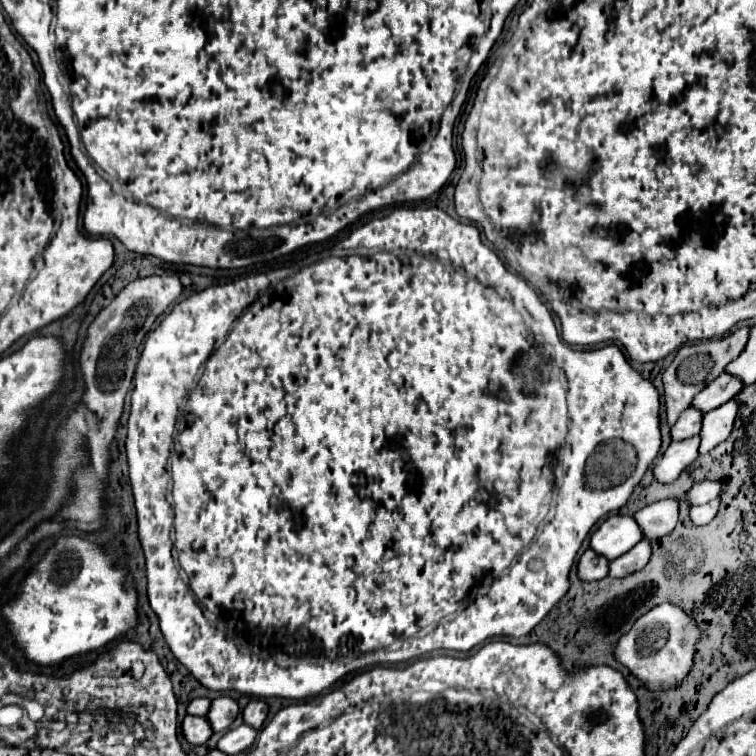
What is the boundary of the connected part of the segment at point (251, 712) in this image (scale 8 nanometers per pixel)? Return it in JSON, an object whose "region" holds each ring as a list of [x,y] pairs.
{"region":[[[251,700],[245,706],[245,710],[243,710],[243,720],[245,720],[245,724],[253,726],[255,730],[259,730],[263,726],[265,718],[267,718],[267,712],[269,712],[267,702],[263,702],[263,700]]]}

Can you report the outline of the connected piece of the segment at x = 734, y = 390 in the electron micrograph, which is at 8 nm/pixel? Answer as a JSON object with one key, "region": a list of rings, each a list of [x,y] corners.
{"region":[[[725,372],[719,378],[715,378],[705,390],[701,390],[695,396],[695,400],[693,400],[691,406],[697,408],[697,410],[703,410],[703,412],[709,412],[713,408],[723,406],[731,398],[735,398],[743,388],[745,388],[745,384],[741,382],[741,378]]]}

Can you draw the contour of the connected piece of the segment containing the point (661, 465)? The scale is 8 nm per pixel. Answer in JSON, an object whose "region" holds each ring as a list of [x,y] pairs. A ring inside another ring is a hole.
{"region":[[[699,434],[695,438],[685,438],[685,440],[679,440],[679,442],[671,442],[671,446],[665,450],[663,458],[659,458],[655,468],[653,468],[655,478],[663,484],[673,482],[687,466],[691,466],[697,460],[699,442],[701,442]]]}

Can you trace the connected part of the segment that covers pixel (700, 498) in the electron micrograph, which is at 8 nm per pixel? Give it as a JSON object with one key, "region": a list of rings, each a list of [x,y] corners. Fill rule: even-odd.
{"region":[[[709,480],[697,482],[689,492],[689,500],[691,504],[705,504],[719,498],[721,490],[723,490],[723,482],[709,482]]]}

